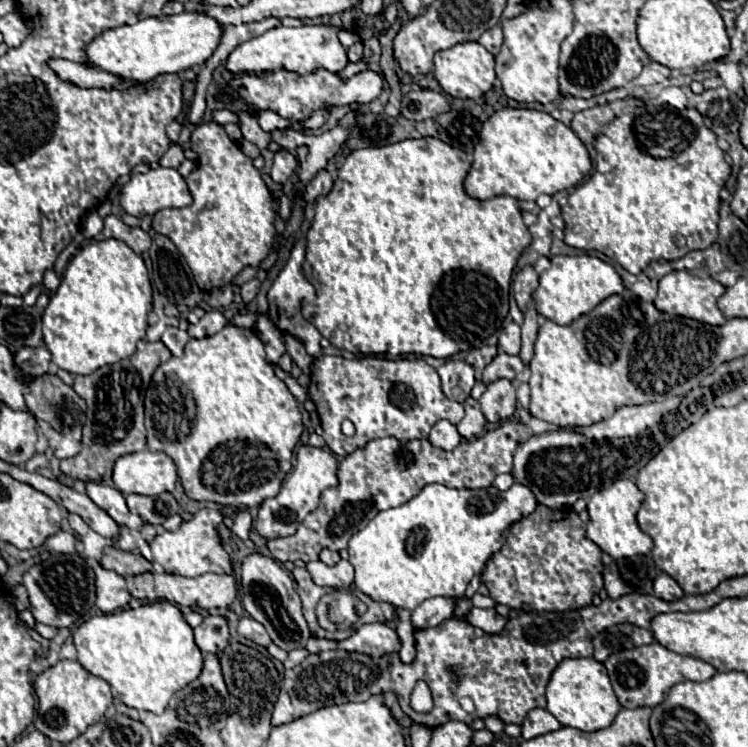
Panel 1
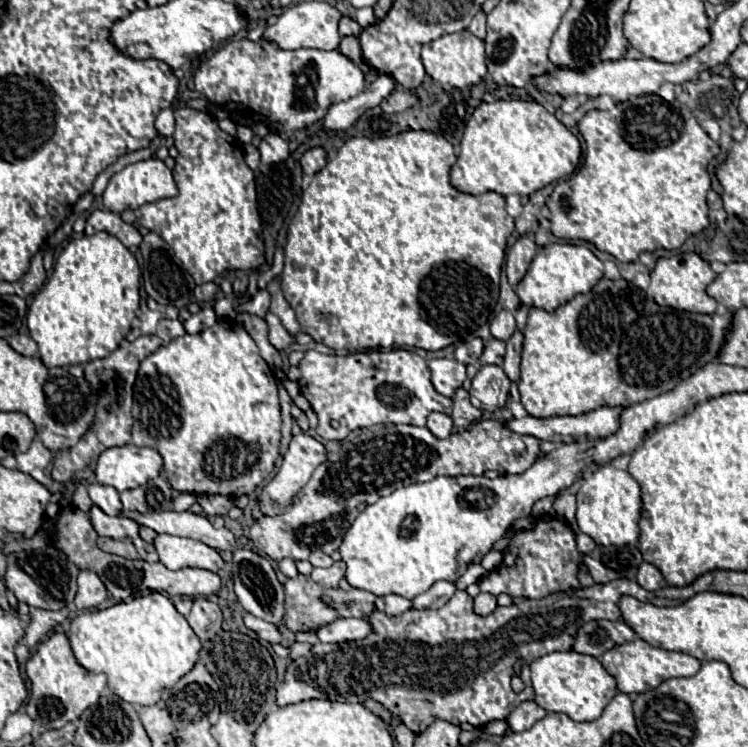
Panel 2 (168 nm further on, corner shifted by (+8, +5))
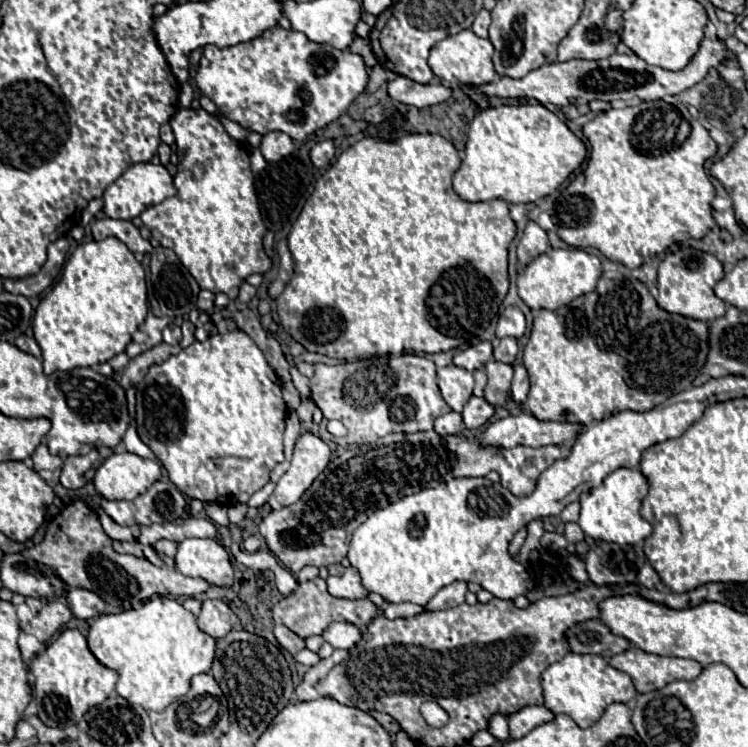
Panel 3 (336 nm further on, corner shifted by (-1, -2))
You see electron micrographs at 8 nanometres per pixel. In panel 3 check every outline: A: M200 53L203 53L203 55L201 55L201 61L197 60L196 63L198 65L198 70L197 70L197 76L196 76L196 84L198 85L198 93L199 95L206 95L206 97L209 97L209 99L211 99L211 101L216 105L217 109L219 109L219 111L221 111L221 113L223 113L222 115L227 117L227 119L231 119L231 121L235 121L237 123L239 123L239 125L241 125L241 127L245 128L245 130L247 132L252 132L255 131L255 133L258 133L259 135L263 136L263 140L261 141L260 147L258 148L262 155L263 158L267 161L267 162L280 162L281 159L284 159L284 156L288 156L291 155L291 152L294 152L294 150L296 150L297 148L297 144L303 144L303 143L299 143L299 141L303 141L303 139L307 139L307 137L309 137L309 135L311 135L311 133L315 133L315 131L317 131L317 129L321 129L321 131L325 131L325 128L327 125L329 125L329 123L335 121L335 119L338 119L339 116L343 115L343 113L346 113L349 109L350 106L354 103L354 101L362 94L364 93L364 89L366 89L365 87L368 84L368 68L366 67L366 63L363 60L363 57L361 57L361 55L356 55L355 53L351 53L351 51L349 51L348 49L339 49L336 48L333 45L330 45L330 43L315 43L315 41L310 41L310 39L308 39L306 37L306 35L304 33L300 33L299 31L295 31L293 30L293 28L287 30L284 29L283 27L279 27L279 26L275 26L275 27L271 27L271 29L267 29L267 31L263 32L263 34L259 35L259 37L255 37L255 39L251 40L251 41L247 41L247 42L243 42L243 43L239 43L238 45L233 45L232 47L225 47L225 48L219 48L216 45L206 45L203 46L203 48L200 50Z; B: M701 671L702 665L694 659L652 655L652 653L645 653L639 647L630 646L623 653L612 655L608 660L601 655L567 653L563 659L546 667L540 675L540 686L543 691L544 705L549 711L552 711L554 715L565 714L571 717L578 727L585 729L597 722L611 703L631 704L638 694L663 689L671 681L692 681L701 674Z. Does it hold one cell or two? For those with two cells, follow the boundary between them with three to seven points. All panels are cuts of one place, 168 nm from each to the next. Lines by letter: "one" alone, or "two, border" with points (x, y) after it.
A: two, border (263, 135), (266, 131), (280, 130), (286, 132), (295, 143)
B: two, border (607, 662), (622, 670), (631, 679), (638, 693)

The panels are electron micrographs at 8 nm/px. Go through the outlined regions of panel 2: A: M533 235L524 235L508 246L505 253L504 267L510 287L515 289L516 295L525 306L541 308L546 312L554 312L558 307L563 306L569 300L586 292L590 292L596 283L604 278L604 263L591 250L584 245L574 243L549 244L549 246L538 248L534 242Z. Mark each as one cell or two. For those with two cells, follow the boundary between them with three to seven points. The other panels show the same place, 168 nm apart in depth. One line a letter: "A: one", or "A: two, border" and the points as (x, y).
A: two, border (538, 248), (531, 259), (528, 270), (514, 288)

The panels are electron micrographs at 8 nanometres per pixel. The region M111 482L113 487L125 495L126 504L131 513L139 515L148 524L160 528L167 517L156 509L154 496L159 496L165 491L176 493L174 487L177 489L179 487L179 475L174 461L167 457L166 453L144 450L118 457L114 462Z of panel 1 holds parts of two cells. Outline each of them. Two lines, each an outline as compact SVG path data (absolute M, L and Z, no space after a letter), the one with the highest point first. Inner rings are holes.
M144 450L118 457L111 482L124 495L159 496L165 491L176 493L179 475L166 453Z
M131 494L125 495L126 504L131 513L142 517L143 521L153 526L160 526L166 521L166 515L156 509L154 496Z

